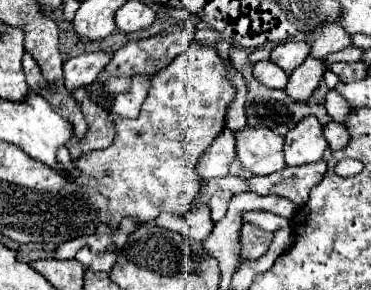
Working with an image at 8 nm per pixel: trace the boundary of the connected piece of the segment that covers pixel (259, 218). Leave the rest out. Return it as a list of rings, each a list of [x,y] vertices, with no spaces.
[[[250,210],[250,212],[244,212],[242,214],[242,222],[256,224],[258,228],[264,228],[268,232],[276,232],[278,228],[288,228],[290,226],[290,220],[288,218],[276,216],[276,214],[266,212],[266,210]]]

